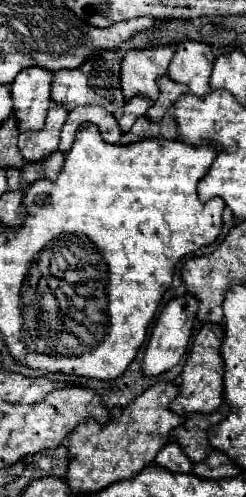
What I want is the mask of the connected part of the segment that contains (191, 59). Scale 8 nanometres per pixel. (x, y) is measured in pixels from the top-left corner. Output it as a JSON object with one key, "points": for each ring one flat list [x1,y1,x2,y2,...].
{"points":[[182,42,176,46,174,58,168,66,168,78,178,84,186,84,194,96,208,96,210,74,212,74,214,54,208,44,202,42]]}

